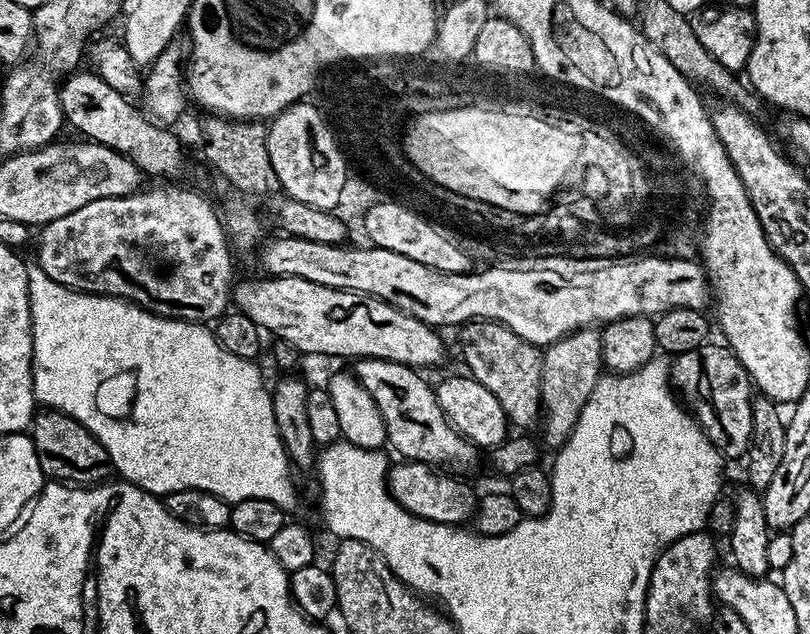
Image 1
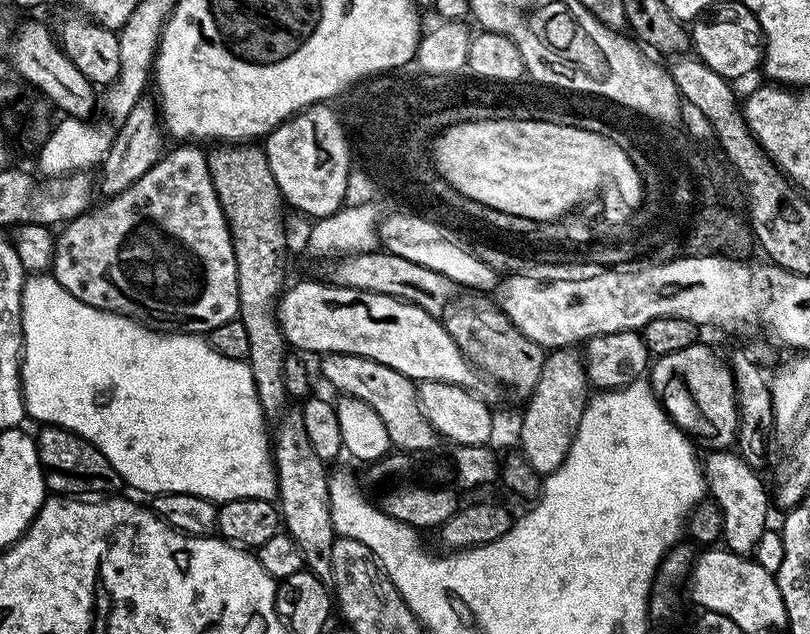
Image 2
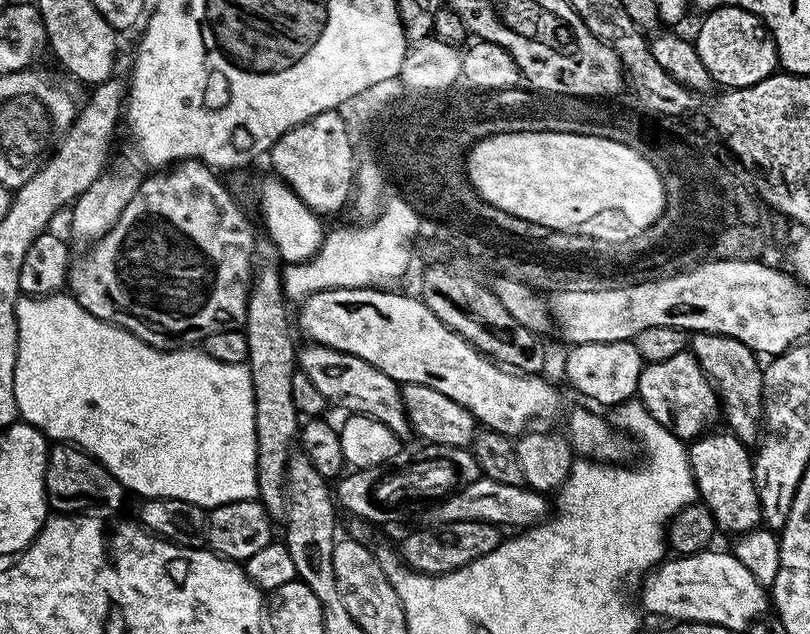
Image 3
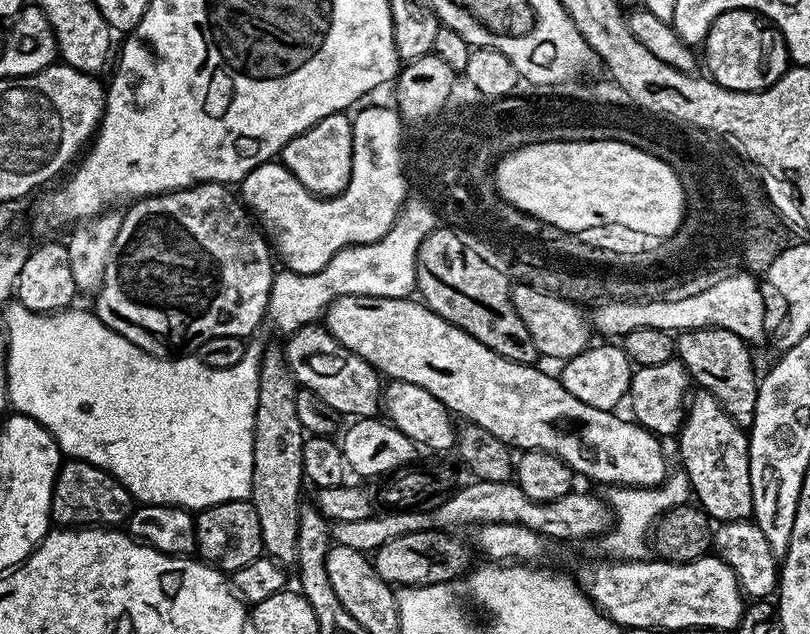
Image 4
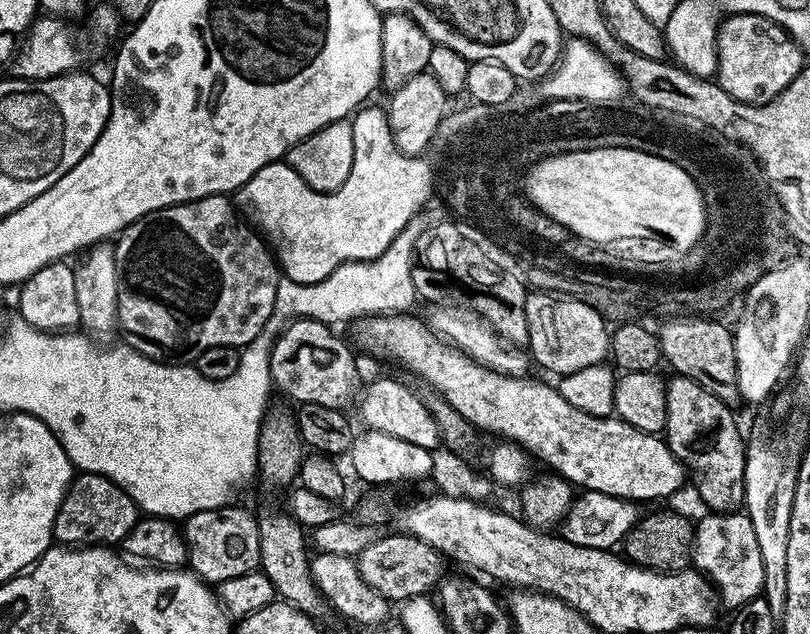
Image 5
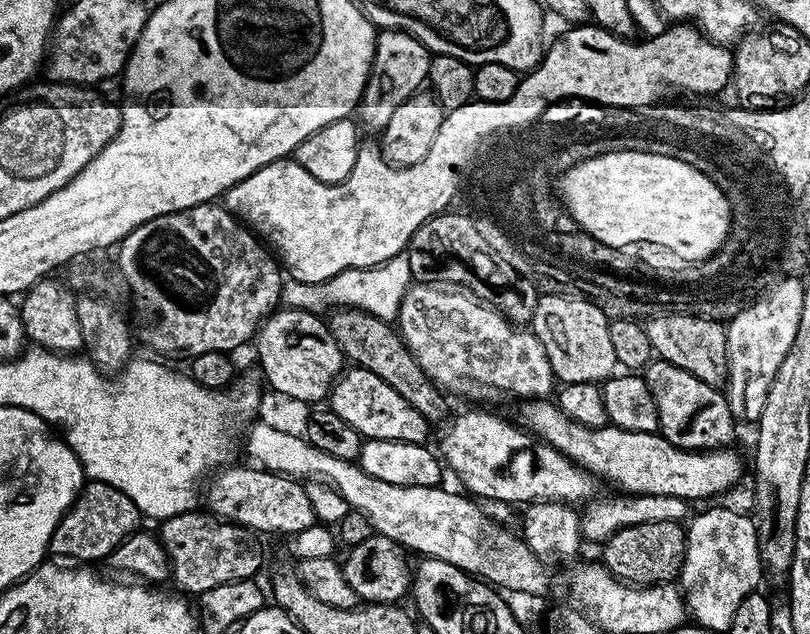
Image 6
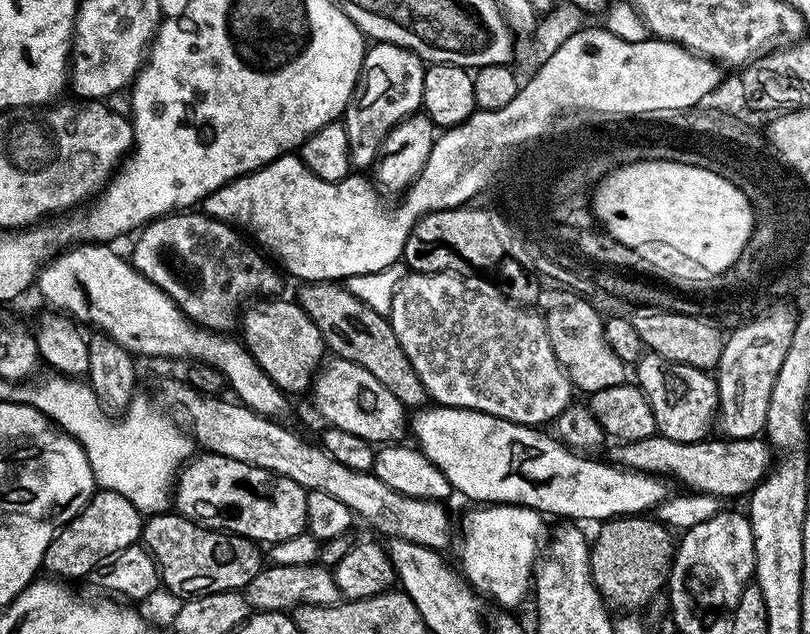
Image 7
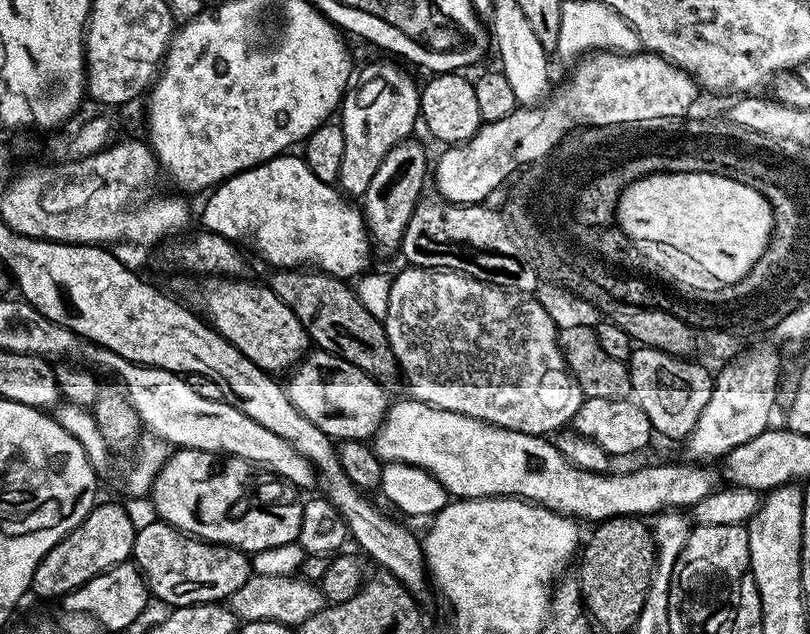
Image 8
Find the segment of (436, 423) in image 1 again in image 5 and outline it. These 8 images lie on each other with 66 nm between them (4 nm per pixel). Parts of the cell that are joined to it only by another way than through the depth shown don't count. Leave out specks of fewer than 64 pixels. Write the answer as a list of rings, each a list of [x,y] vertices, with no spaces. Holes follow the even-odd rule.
[[[294,319],[285,323],[280,337],[270,344],[268,353],[268,371],[272,375],[272,383],[277,389],[284,391],[290,399],[296,400],[297,405],[304,403],[318,403],[336,409],[347,409],[347,404],[357,399],[358,384],[356,388],[356,360],[352,352],[335,336],[333,329],[322,321],[310,319]]]

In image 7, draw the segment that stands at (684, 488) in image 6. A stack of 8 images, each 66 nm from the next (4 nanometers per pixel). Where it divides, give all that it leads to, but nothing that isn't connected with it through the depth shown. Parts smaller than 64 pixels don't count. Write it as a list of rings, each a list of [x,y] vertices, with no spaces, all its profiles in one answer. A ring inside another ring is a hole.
[[[662,435],[647,436],[641,440],[624,442],[614,457],[617,465],[633,472],[651,472],[653,476],[681,480],[685,489],[704,492],[707,496],[747,497],[768,475],[774,464],[774,453],[767,439],[760,436],[729,440],[705,438],[694,442],[674,442]]]

